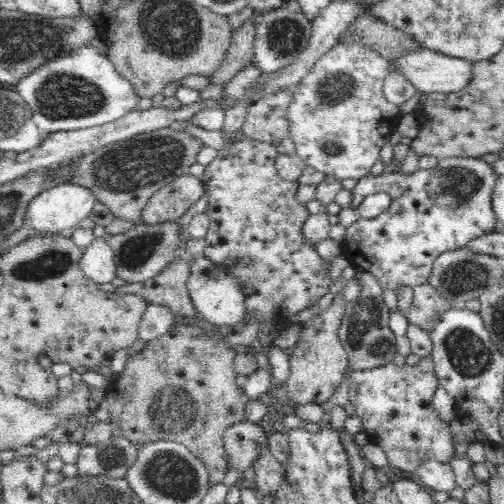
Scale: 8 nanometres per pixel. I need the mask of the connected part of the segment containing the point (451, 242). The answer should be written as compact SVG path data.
M453 157L440 160L432 169L420 169L405 174L401 171L385 174L370 174L360 178L351 190L352 209L358 209L366 197L384 193L391 197L390 209L372 220L358 220L346 227L342 253L356 268L370 273L380 287L397 292L400 287L413 290L422 284L430 284L433 262L442 253L467 247L470 242L495 232L497 222L492 196L500 175L494 171L494 164L487 164L481 159Z

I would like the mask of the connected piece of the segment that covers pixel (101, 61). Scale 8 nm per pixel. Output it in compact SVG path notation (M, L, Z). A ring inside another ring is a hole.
M90 43L70 48L68 52L42 62L13 87L28 103L40 132L49 133L90 128L118 120L133 111L139 100L132 83Z

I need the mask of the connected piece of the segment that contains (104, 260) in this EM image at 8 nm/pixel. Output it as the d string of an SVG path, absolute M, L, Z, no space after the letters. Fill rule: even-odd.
M98 238L84 249L79 265L82 272L98 285L112 283L117 277L114 251L103 238Z

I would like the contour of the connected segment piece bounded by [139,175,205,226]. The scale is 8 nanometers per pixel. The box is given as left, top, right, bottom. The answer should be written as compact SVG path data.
M190 175L178 176L150 198L139 222L142 226L164 224L182 218L204 194L205 184Z

